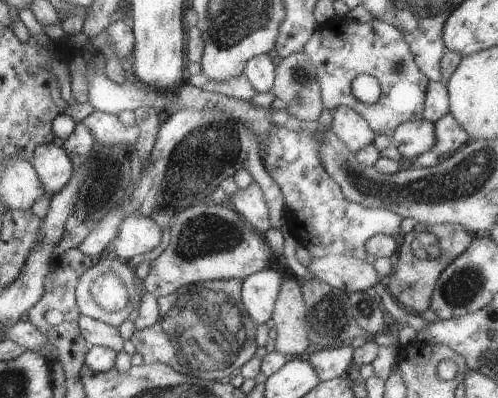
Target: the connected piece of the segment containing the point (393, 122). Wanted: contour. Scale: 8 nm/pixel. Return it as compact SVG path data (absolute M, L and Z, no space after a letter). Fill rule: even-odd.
M334 16L326 20L323 24L317 26L304 44L303 54L309 59L309 62L316 68L317 78L321 89L321 102L324 108L334 111L340 106L347 107L360 114L361 118L366 120L370 129L376 135L385 135L392 137L393 131L405 121L414 121L423 119L423 103L426 95L426 88L429 81L420 73L413 60L413 54L403 40L403 34L389 23L373 18L360 24L354 20L342 20ZM359 75L369 75L376 78L381 89L378 101L373 104L359 102L352 95L351 83Z

